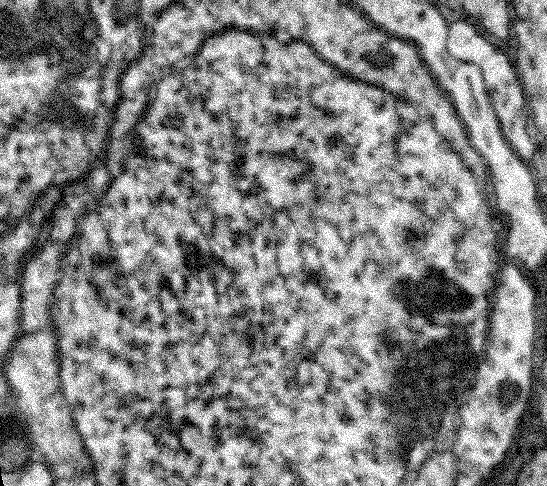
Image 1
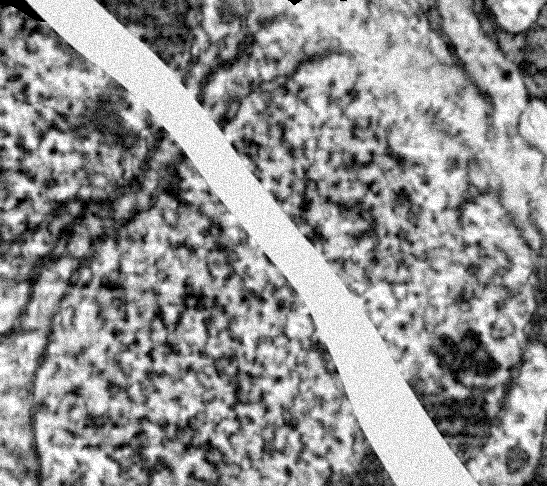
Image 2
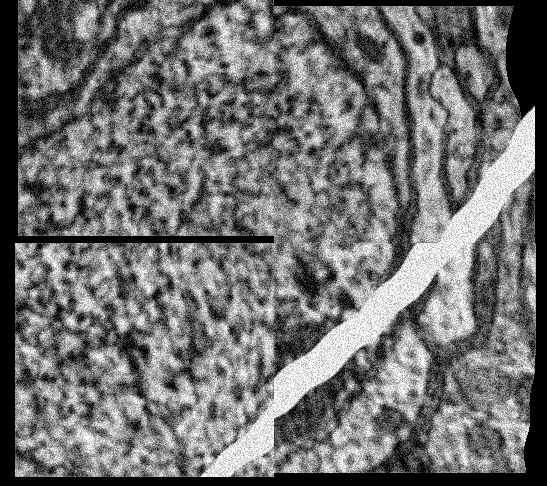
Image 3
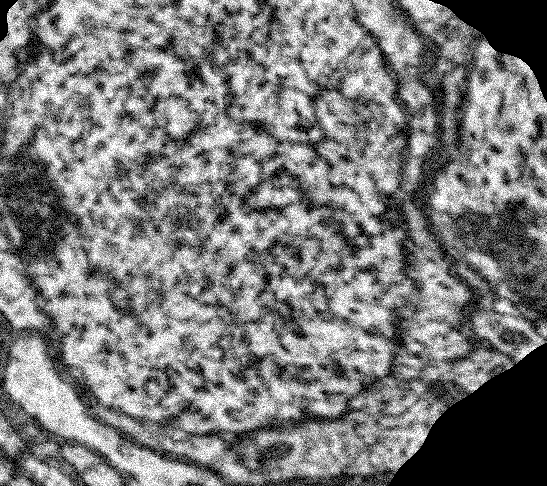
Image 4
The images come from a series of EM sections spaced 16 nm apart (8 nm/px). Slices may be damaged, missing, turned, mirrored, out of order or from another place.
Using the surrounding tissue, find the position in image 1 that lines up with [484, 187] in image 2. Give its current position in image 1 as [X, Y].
[415, 118]

